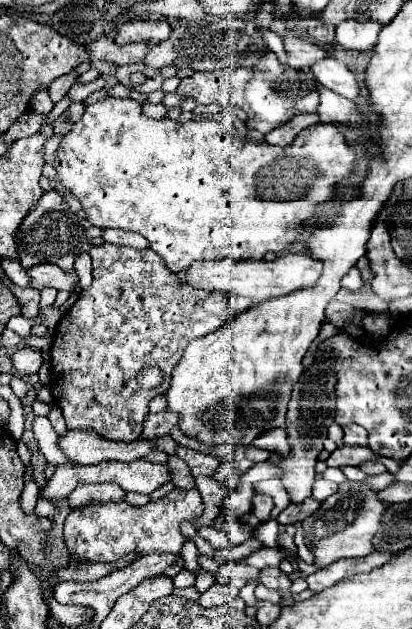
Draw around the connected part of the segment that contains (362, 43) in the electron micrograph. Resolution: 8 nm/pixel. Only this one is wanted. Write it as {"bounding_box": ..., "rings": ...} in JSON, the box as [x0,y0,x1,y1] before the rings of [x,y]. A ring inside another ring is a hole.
{"bounding_box":[335,19,381,51],"rings":[[[349,19],[347,23],[341,23],[335,31],[337,43],[345,49],[357,49],[357,51],[367,51],[373,49],[377,43],[381,27],[379,23],[355,23],[355,19]]]}

